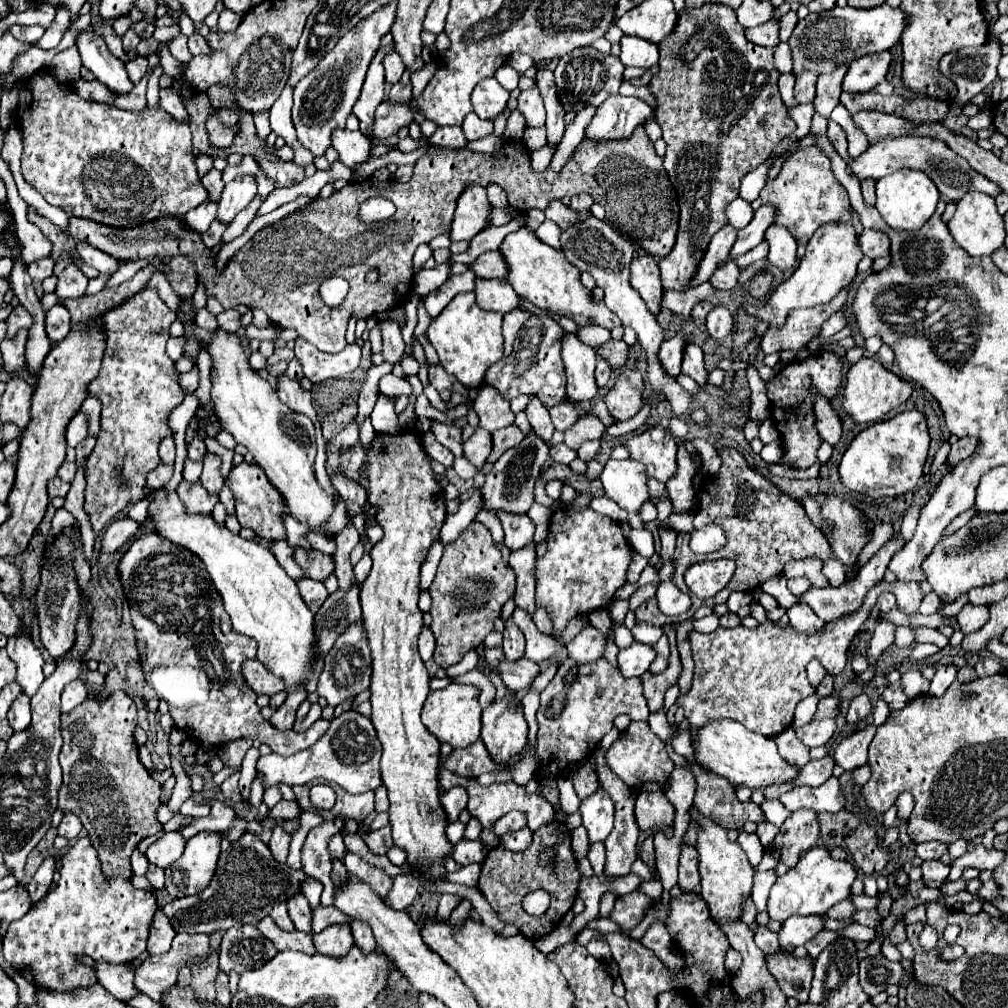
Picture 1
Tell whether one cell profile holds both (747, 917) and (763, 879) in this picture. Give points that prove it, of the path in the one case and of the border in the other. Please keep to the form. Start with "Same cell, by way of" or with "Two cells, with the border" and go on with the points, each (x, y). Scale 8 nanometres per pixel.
Two cells, with the border (750, 896), (751, 899), (753, 899), (753, 903), (755, 903), (755, 907), (757, 907), (757, 911), (759, 912)

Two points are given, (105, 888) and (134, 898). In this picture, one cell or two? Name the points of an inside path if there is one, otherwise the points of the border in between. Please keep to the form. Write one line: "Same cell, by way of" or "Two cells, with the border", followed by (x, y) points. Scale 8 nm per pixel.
Same cell, by way of (126, 892)

